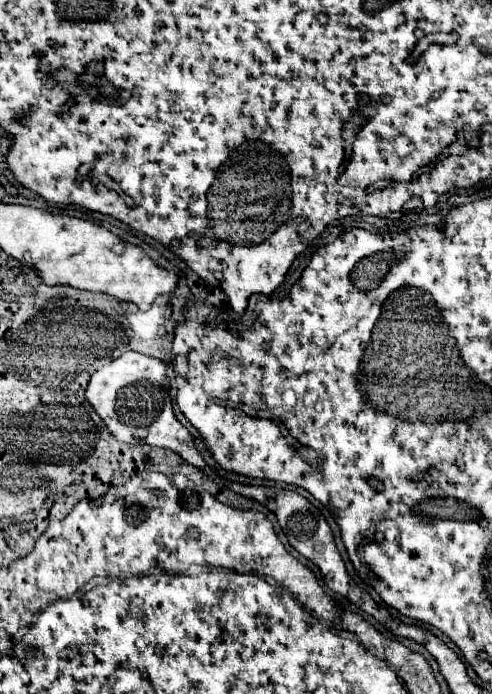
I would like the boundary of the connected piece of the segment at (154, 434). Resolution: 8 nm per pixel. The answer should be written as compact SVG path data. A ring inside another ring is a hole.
M125 352L117 360L105 364L103 368L91 374L85 398L101 416L107 430L119 442L149 444L149 446L171 450L179 454L183 460L187 460L191 466L207 474L207 464L197 452L189 430L173 414L165 370L167 364L157 358L139 352Z

